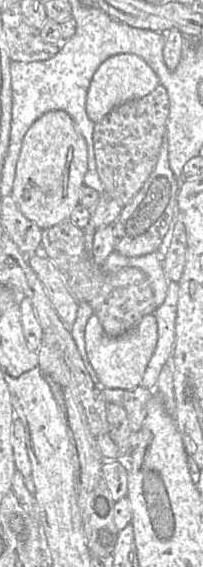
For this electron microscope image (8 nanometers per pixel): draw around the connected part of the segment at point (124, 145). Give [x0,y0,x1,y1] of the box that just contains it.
[93,84,170,206]

